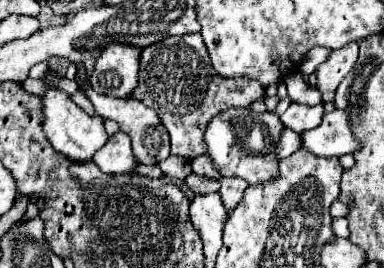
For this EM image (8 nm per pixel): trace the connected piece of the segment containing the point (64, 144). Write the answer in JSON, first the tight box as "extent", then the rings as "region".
{"extent":[43,83,109,163],"region":[[[45,83],[45,97],[43,97],[43,113],[45,113],[45,123],[43,123],[43,131],[49,139],[49,143],[53,145],[55,151],[59,151],[65,159],[71,159],[71,163],[85,163],[91,161],[95,151],[99,151],[99,147],[103,147],[109,139],[105,127],[103,127],[103,119],[101,117],[91,117],[87,115],[81,107],[77,107],[67,93],[53,89]]]}

